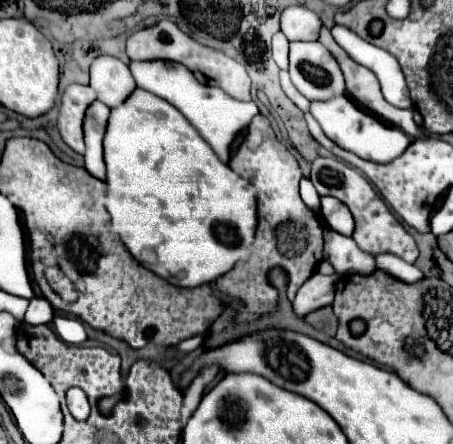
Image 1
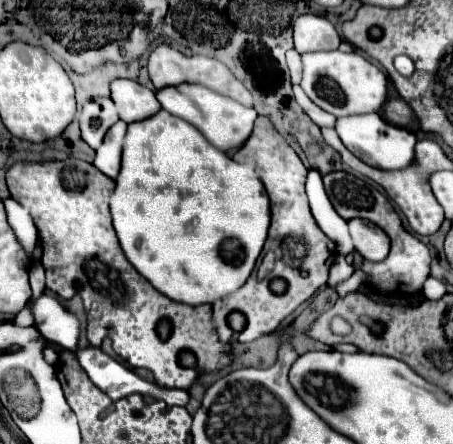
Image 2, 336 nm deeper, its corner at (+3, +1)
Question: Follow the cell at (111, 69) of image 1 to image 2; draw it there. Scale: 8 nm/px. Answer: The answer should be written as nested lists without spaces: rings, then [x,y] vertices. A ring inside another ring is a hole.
[[[114,79],[110,83],[110,99],[114,101],[120,119],[126,123],[152,117],[160,109],[154,91],[132,79]]]

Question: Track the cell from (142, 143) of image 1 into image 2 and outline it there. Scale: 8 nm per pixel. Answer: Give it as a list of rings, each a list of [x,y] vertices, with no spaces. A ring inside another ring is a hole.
[[[160,109],[156,115],[142,119],[142,121],[134,121],[128,125],[126,137],[124,137],[124,149],[122,149],[122,169],[120,175],[116,177],[116,189],[110,197],[110,213],[112,213],[112,221],[114,221],[114,229],[116,235],[120,239],[120,247],[124,249],[126,259],[166,297],[170,297],[172,301],[178,303],[186,303],[186,305],[202,305],[202,303],[214,303],[216,299],[222,299],[230,293],[234,293],[238,287],[242,287],[248,279],[248,275],[254,269],[254,263],[262,251],[262,245],[266,241],[266,233],[268,233],[268,225],[270,225],[270,205],[268,205],[268,195],[266,189],[262,187],[262,181],[254,175],[254,171],[246,165],[240,165],[236,161],[232,161],[230,157],[226,157],[220,149],[212,147],[206,137],[202,133],[196,131],[194,125],[186,123],[184,119],[178,119],[174,115],[170,115],[168,111]]]

